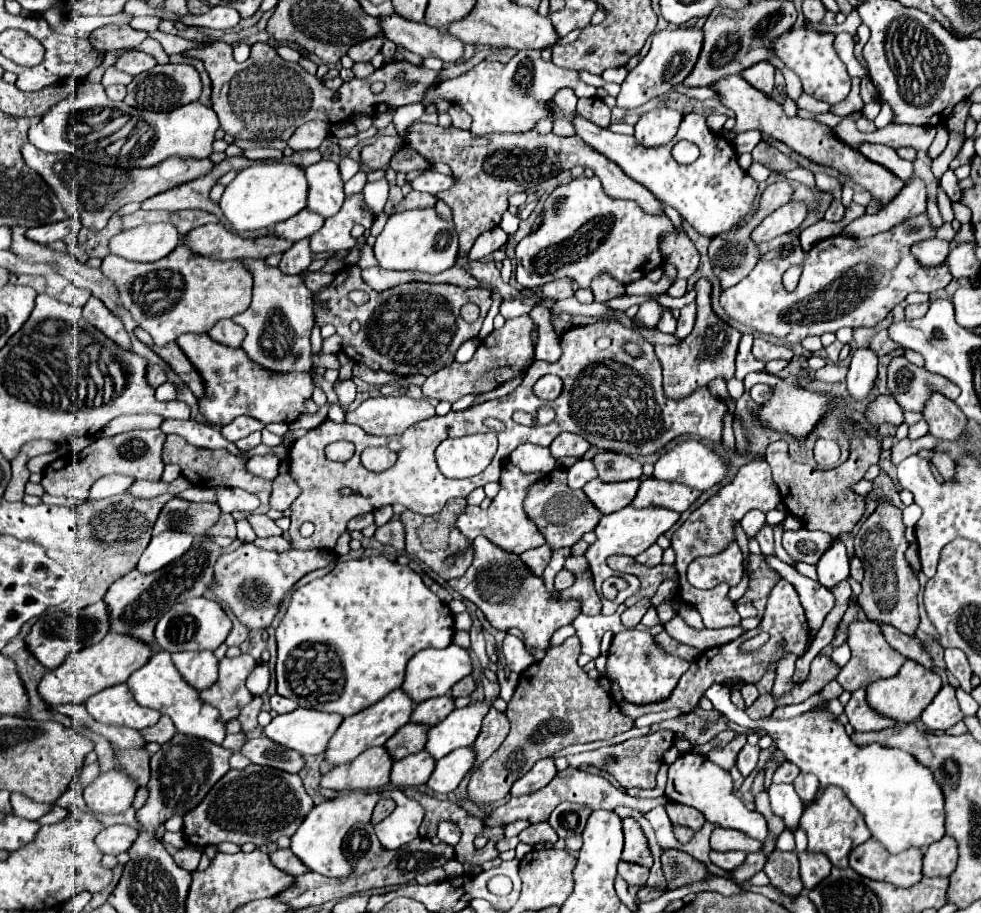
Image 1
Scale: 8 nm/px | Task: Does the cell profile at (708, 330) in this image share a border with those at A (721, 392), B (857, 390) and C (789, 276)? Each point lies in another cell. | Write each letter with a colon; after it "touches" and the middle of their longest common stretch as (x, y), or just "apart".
A: touches (717, 377)
B: apart
C: apart

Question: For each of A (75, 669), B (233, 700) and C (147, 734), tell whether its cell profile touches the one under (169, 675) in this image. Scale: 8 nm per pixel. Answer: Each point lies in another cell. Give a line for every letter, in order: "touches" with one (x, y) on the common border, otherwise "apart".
A: touches (141, 665)
B: touches (213, 706)
C: touches (171, 720)

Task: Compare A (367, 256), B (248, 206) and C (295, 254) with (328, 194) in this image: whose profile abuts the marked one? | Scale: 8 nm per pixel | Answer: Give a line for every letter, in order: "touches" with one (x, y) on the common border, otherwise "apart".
A: apart
B: touches (308, 187)
C: apart

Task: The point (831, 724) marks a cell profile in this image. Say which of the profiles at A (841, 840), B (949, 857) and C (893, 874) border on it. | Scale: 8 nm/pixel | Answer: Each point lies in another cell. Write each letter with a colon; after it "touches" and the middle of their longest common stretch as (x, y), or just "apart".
A: touches (851, 804)
B: touches (935, 841)
C: touches (896, 852)

